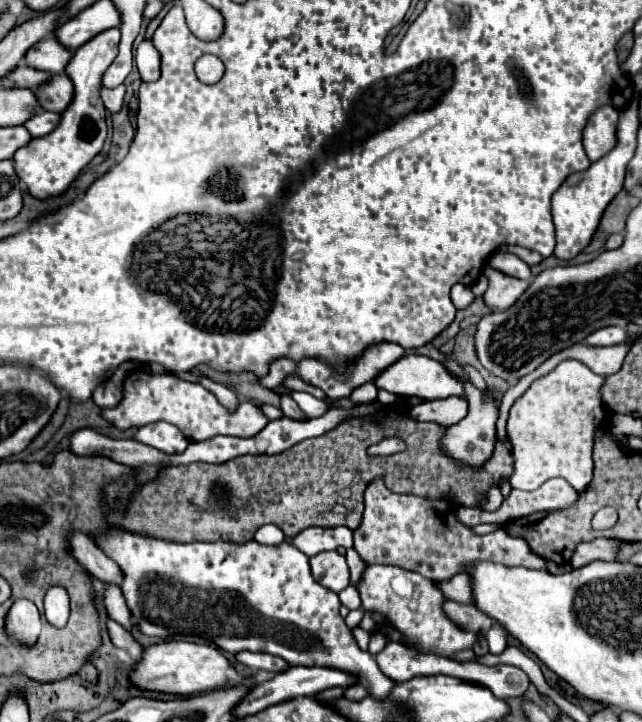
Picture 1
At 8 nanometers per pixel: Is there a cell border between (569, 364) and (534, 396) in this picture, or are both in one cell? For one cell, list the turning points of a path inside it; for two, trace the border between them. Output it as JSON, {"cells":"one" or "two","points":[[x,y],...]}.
{"cells":"one","points":[[551,383]]}

